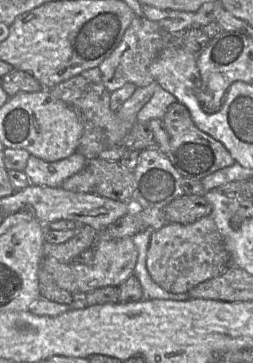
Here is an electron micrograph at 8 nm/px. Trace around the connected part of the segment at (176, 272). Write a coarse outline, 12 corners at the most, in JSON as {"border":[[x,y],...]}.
{"border":[[210,216],[151,234],[146,267],[168,292],[222,275],[230,253]]}

